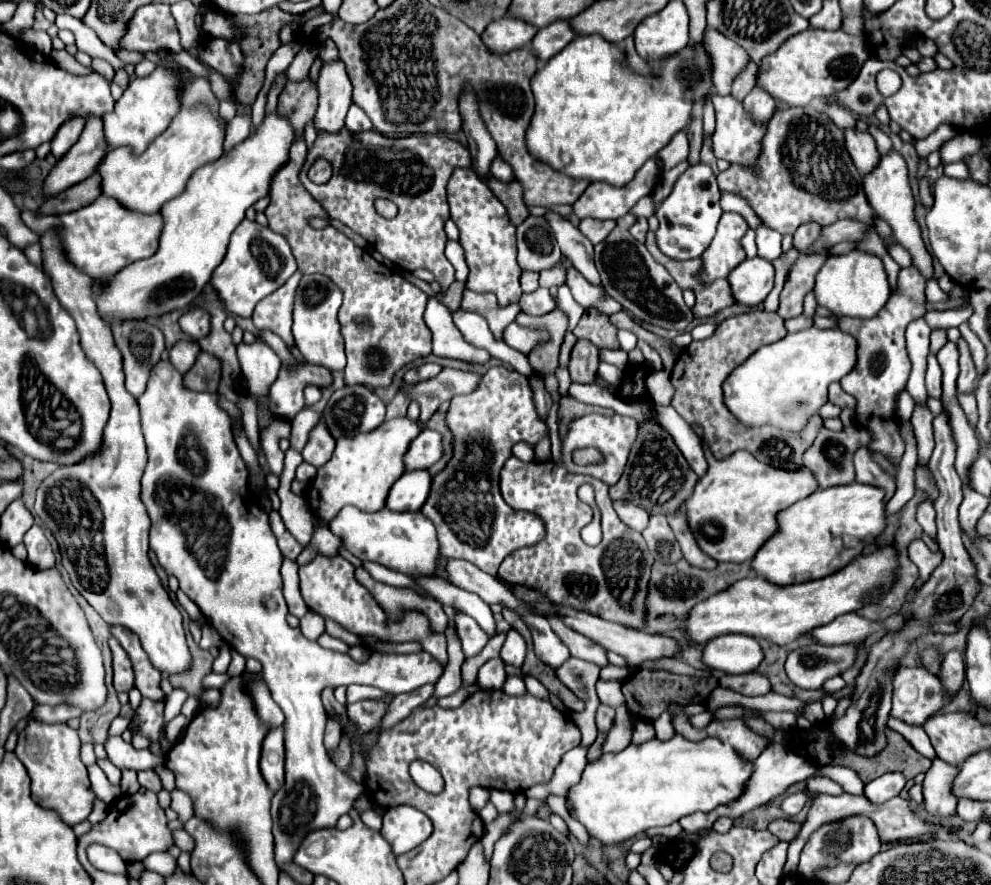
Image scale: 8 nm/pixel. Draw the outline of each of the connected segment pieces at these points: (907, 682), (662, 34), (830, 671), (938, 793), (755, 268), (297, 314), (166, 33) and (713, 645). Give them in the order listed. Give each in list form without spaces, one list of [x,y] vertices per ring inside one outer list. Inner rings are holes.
[[[898,667],[892,681],[892,717],[898,717],[910,725],[924,725],[924,721],[938,713],[952,701],[938,677],[930,675],[922,667]]]
[[[682,1],[668,3],[662,11],[646,17],[634,31],[636,53],[648,63],[676,53],[688,41],[688,11]]]
[[[808,645],[794,649],[786,659],[786,675],[800,689],[820,689],[826,679],[840,675],[854,663],[858,645]]]
[[[932,759],[932,767],[928,769],[924,787],[922,787],[928,813],[940,815],[940,817],[956,815],[958,797],[952,793],[952,783],[954,783],[958,771],[960,771],[960,767],[948,765],[942,759]]]
[[[762,257],[746,259],[728,275],[728,281],[738,303],[756,307],[772,291],[774,265]]]
[[[304,275],[294,303],[294,339],[306,361],[324,365],[330,371],[344,371],[344,339],[340,335],[338,309],[342,305],[340,289],[324,275]]]
[[[152,3],[136,11],[128,33],[122,37],[122,47],[128,51],[168,51],[180,53],[180,37],[168,5]]]
[[[720,635],[710,639],[704,649],[704,663],[728,675],[756,671],[762,659],[760,643],[748,635]]]

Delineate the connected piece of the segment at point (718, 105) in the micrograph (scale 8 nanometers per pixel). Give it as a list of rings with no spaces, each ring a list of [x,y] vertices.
[[[712,95],[712,103],[716,109],[716,131],[714,131],[714,155],[728,163],[736,163],[740,167],[754,165],[762,151],[762,139],[766,135],[766,123],[756,123],[742,107],[742,101],[734,99],[732,95]]]

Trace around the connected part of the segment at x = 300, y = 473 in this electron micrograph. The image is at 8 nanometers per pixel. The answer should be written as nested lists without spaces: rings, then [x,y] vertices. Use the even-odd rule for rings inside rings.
[[[303,461],[296,469],[296,479],[301,481],[311,481],[316,476],[317,469]]]

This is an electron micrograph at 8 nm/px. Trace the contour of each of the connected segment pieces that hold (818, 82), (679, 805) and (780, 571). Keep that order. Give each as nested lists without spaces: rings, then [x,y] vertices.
[[[806,29],[790,37],[776,53],[768,55],[762,61],[758,85],[764,85],[764,89],[776,95],[780,103],[802,107],[802,105],[808,105],[814,97],[820,99],[820,97],[826,97],[828,93],[846,89],[858,77],[862,65],[868,59],[870,55],[864,47],[862,37],[848,35],[842,29],[838,31]]]
[[[676,733],[668,741],[650,739],[642,745],[628,745],[628,749],[624,749],[618,755],[604,753],[598,761],[586,765],[580,783],[568,791],[566,799],[574,809],[572,817],[588,829],[588,835],[608,845],[626,841],[652,827],[670,825],[680,817],[692,815],[696,811],[710,813],[720,805],[730,805],[744,793],[752,771],[754,763],[742,759],[734,747],[722,743],[720,739],[704,737],[700,741],[690,741]]]
[[[850,483],[818,489],[778,517],[778,533],[756,553],[752,569],[776,585],[794,585],[828,577],[858,557],[886,529],[884,489]]]

